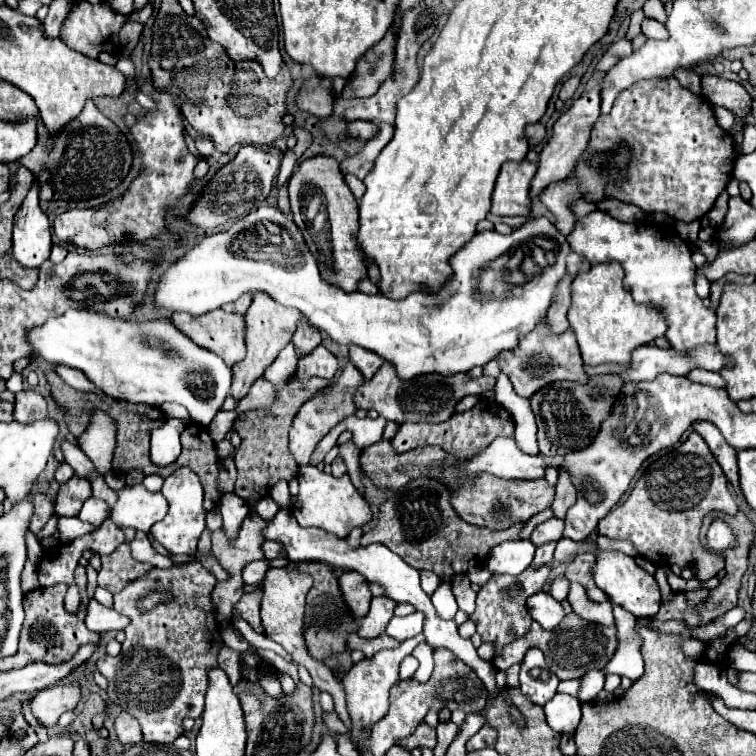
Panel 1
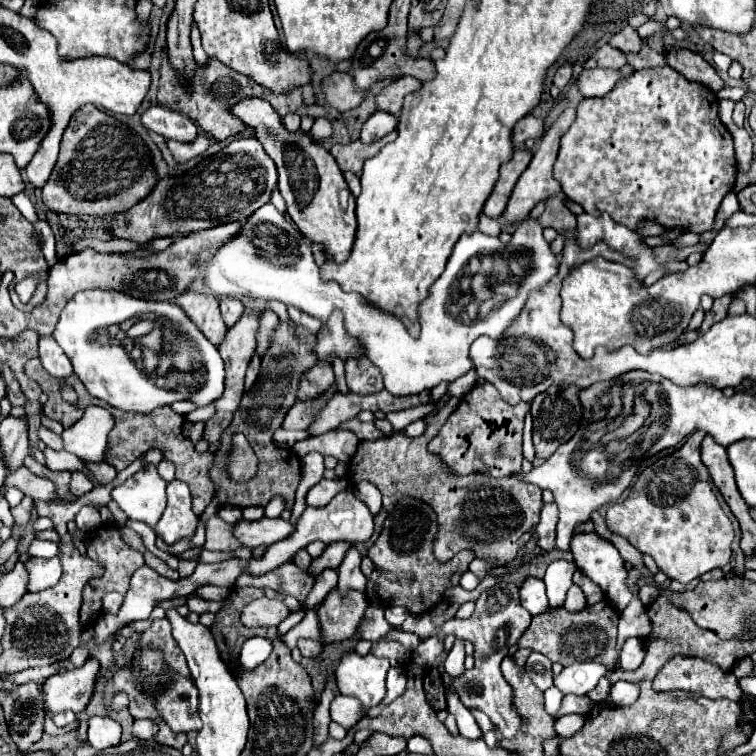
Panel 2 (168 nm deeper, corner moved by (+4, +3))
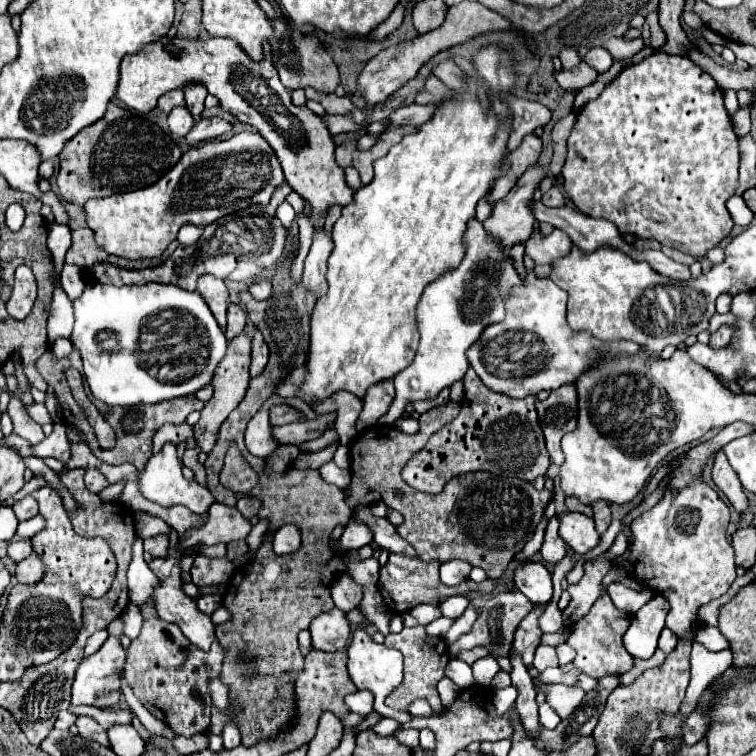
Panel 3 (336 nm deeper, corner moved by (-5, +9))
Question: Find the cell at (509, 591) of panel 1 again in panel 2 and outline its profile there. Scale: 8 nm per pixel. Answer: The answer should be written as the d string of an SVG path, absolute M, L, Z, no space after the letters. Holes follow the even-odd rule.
M496 583L490 589L484 589L476 601L476 609L474 613L467 619L452 618L442 625L434 625L430 615L422 613L422 615L408 615L408 619L402 623L404 631L414 631L421 639L432 636L458 635L462 639L474 641L474 649L476 649L476 663L474 669L464 671L460 677L450 679L450 691L458 693L460 701L468 707L468 709L480 709L484 711L492 723L502 731L504 737L512 737L518 733L520 729L520 719L516 715L516 711L512 711L512 689L510 685L504 681L502 673L500 673L500 663L502 659L510 653L510 647L516 645L516 641L524 635L524 631L528 629L532 615L520 605L520 595L518 595L518 587L514 583Z

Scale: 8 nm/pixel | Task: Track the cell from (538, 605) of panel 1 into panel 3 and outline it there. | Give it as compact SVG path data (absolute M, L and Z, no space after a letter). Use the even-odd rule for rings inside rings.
M525 561L517 565L513 573L513 581L515 581L515 589L525 593L525 597L533 601L533 605L545 605L553 597L551 573L543 563Z

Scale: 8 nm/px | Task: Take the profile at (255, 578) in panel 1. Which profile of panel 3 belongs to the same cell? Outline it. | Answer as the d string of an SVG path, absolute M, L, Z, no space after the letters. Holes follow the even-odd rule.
M359 507L355 513L357 519L365 521L375 535L375 543L383 549L387 549L389 553L399 553L399 555L407 555L407 557L417 557L417 551L397 533L395 525L391 525L387 519L375 519L371 515L369 507Z

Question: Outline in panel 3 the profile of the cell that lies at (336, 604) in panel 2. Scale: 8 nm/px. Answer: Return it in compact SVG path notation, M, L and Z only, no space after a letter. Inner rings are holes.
M333 609L329 613L321 613L311 621L311 647L317 651L341 651L349 645L351 625L345 619L345 613Z

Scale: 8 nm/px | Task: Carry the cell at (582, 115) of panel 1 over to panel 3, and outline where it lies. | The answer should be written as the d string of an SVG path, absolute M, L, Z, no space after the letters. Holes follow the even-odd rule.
M535 165L527 169L517 185L509 191L509 195L495 203L491 217L483 223L485 231L497 237L505 249L513 247L515 243L525 243L531 237L535 219L531 217L529 201L533 199L533 191L539 187L543 177L543 167Z

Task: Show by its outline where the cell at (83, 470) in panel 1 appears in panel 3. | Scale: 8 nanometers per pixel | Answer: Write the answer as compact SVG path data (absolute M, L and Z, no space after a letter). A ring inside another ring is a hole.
M31 403L31 405L27 405L25 409L27 409L27 413L29 413L29 417L31 417L33 421L37 421L39 425L45 425L45 423L53 423L43 403ZM37 409L39 409L39 411L37 411Z

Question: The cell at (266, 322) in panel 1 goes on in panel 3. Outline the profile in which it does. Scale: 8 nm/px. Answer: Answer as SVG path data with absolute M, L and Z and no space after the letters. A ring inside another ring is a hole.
M241 333L237 335L233 341L229 341L227 353L221 359L221 365L217 365L215 375L213 375L213 387L215 387L215 395L211 397L211 401L205 403L205 407L201 409L201 419L197 421L197 425L193 425L193 439L197 443L197 447L203 453L209 453L217 441L217 433L221 423L227 419L227 415L241 403L241 399L247 393L247 385L249 385L249 359L251 359L251 339Z

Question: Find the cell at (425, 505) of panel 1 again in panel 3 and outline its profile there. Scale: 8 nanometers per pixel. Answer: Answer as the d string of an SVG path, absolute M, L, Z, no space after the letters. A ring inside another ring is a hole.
M389 555L389 561L381 567L379 591L387 603L387 607L395 613L403 613L417 605L441 605L447 597L451 597L449 587L439 581L439 561L425 563L421 559L411 559L405 555Z

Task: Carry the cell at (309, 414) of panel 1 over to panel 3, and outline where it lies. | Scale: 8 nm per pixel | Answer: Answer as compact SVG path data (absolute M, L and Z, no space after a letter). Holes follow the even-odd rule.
M271 405L271 409L269 409L271 425L285 425L285 423L291 423L297 419L299 419L299 413L295 409L291 409L289 405Z

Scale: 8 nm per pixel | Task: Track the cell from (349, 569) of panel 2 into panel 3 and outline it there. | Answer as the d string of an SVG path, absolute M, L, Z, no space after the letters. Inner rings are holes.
M343 573L341 577L337 577L337 581L333 581L333 585L331 585L331 597L333 597L335 607L347 613L347 611L355 609L361 603L363 589L347 573Z

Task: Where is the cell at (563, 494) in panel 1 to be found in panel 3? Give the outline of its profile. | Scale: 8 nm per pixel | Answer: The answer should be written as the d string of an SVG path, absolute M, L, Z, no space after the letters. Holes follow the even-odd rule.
M557 517L549 519L549 525L547 525L547 529L545 529L545 541L543 541L541 549L539 549L541 557L543 557L545 561L549 561L549 563L559 563L559 561L565 557L565 553L567 553L567 551L565 551L565 543L561 541L557 529L559 529Z

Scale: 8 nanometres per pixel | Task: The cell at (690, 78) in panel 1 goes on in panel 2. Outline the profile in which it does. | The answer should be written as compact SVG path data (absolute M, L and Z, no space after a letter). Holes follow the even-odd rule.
M641 38L641 43L642 48L638 53L629 53L626 56L629 65L632 65L635 70L666 65L666 55L663 52L652 50L644 38Z

